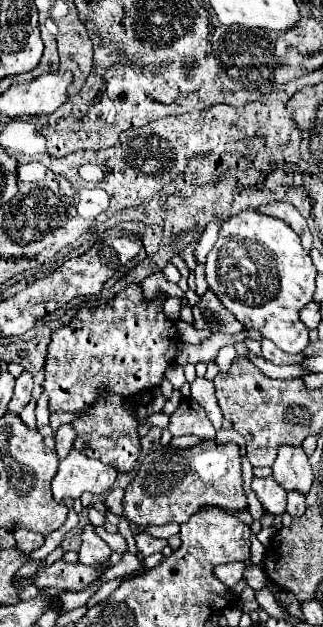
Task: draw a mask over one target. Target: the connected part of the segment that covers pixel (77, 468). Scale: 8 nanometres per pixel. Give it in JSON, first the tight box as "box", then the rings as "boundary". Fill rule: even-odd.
{"box":[51,449,115,501],"boundary":[[[71,449],[71,453],[59,461],[57,475],[51,483],[53,497],[57,501],[79,499],[85,491],[101,495],[111,491],[115,477],[115,467],[103,465],[101,461],[87,457],[77,449]]]}

